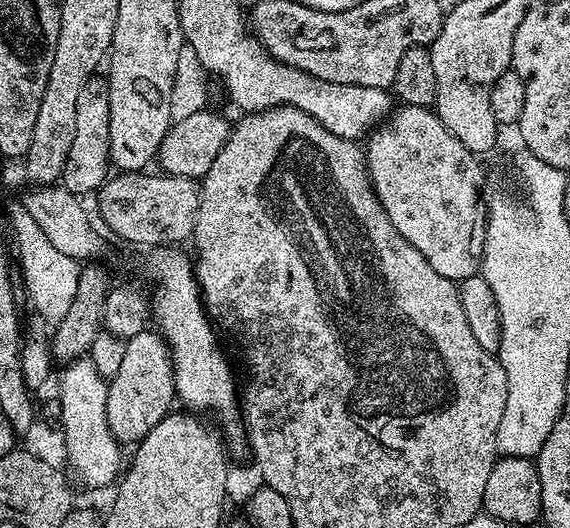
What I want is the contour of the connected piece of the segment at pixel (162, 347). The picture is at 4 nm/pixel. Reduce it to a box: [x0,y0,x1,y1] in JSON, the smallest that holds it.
[106,329,175,445]

